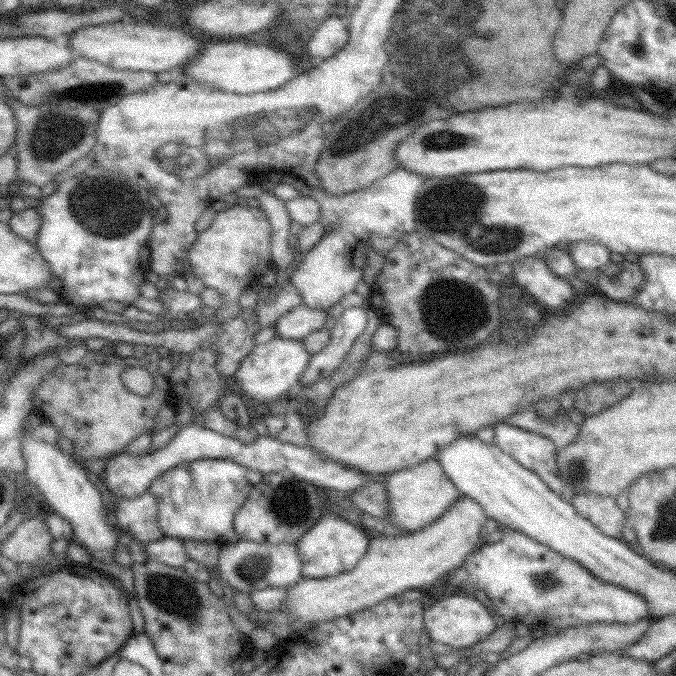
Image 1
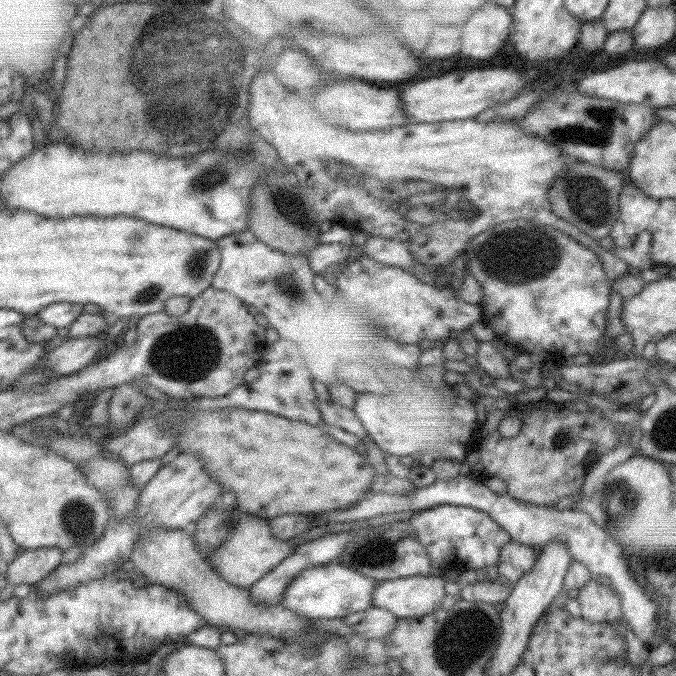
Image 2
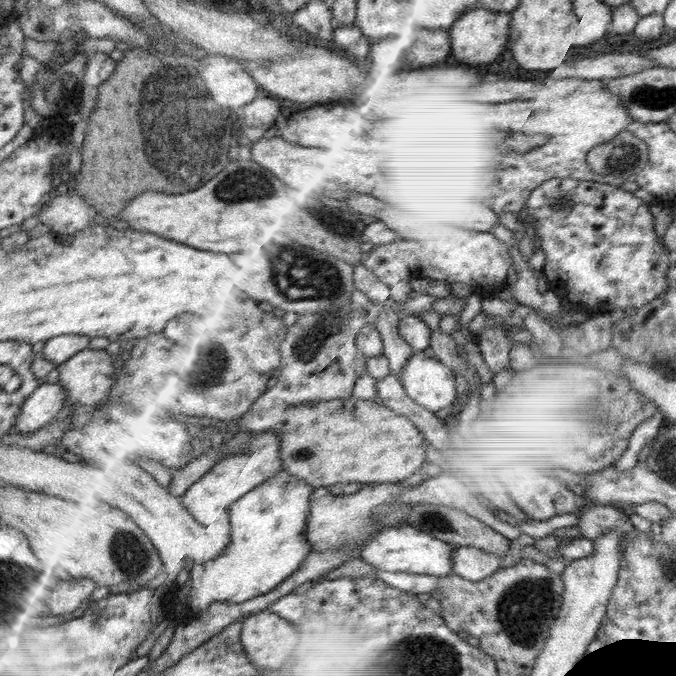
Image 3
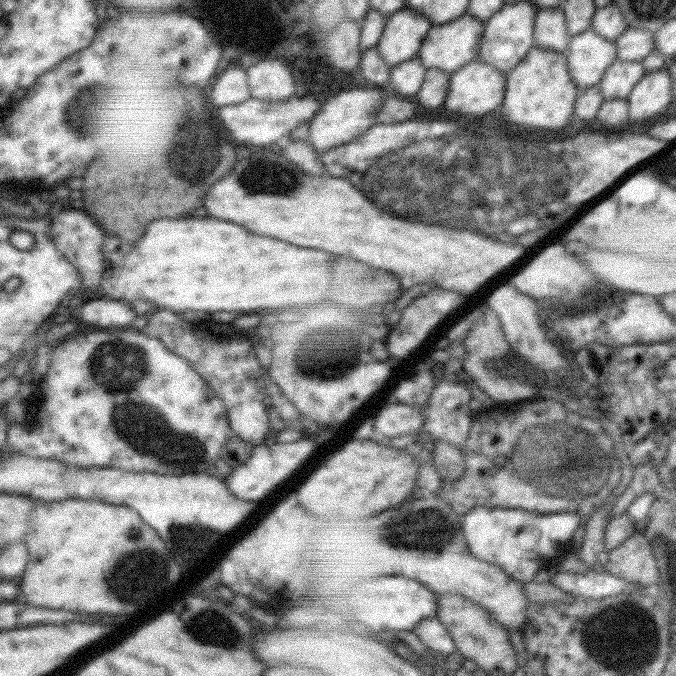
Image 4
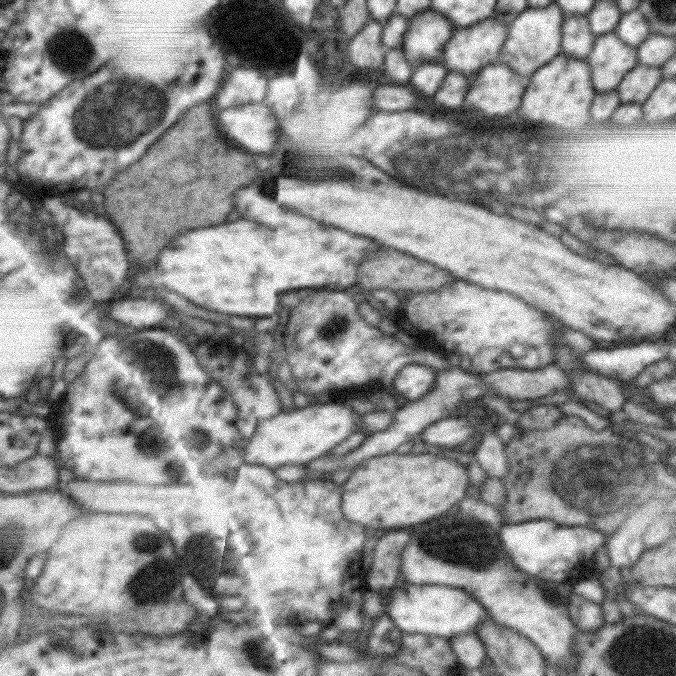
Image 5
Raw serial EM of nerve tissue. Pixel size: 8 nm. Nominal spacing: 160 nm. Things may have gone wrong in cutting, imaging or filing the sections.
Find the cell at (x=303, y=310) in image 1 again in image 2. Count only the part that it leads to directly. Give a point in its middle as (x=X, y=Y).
(x=359, y=377)

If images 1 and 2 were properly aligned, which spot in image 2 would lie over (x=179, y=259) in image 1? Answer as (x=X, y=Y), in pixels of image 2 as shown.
(x=442, y=307)

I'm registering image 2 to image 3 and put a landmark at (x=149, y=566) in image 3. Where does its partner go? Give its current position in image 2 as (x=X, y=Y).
(x=109, y=551)

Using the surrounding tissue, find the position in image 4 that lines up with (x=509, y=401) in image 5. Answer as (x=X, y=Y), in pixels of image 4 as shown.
(x=478, y=387)

